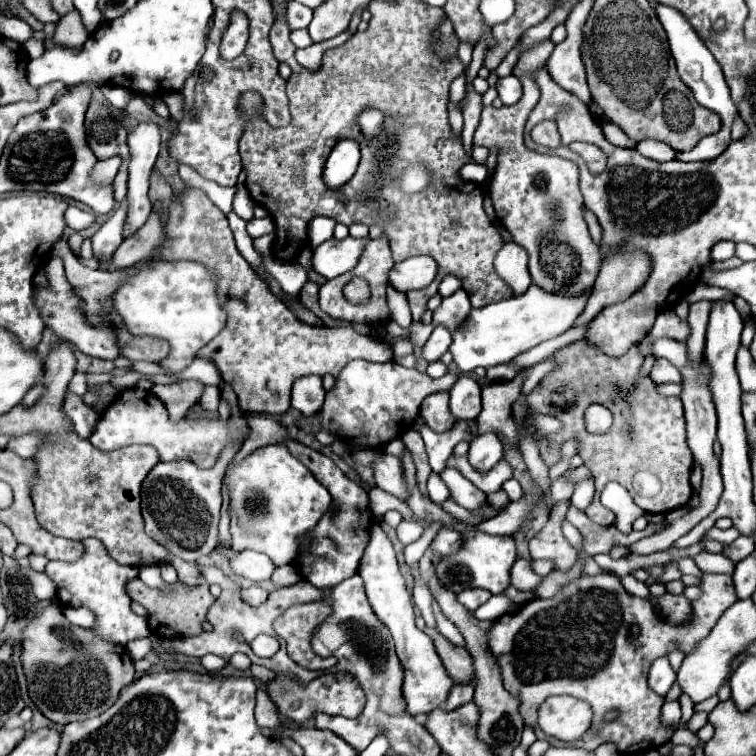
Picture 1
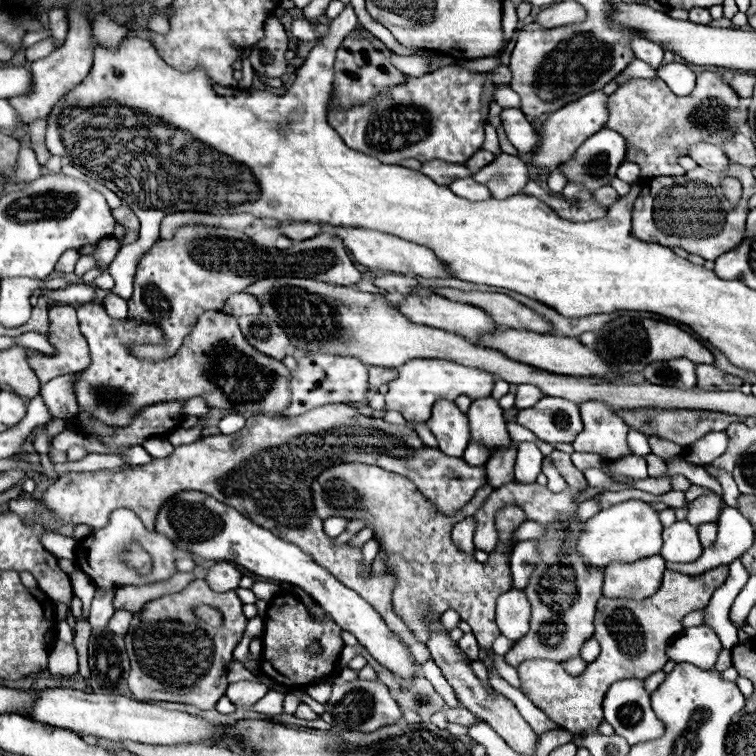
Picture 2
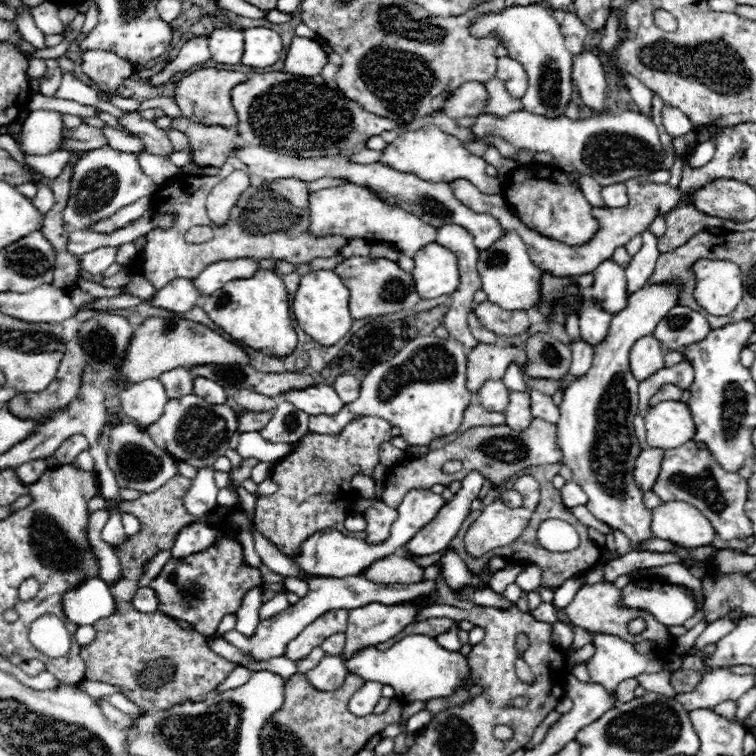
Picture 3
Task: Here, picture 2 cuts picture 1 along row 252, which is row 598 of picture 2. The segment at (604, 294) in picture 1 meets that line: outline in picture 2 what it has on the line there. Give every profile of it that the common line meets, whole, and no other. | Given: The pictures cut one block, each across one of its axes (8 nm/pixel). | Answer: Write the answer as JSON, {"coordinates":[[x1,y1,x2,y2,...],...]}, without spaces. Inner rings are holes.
{"coordinates":[[650,556,632,564,610,564,604,570,602,592,606,598,644,600,660,588,664,570,666,562,662,556]]}

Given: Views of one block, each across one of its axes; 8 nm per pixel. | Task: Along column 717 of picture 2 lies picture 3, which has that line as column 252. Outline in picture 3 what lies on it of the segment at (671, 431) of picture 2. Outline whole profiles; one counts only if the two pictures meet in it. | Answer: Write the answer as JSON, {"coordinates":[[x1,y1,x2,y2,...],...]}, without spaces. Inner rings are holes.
{"coordinates":[[240,412,238,416,238,432,252,432,252,430,262,430,268,420,272,418,270,412]]}

